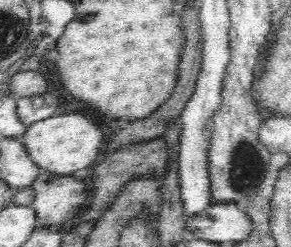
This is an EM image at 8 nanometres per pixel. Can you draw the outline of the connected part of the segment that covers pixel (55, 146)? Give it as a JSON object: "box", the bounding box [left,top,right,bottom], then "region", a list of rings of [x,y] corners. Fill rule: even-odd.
{"box":[20,111,104,176],"region":[[[61,111],[46,120],[34,122],[20,138],[28,157],[36,163],[40,172],[70,176],[77,170],[88,170],[94,164],[100,154],[100,146],[103,146],[104,133],[94,118],[84,114],[64,114]]]}

